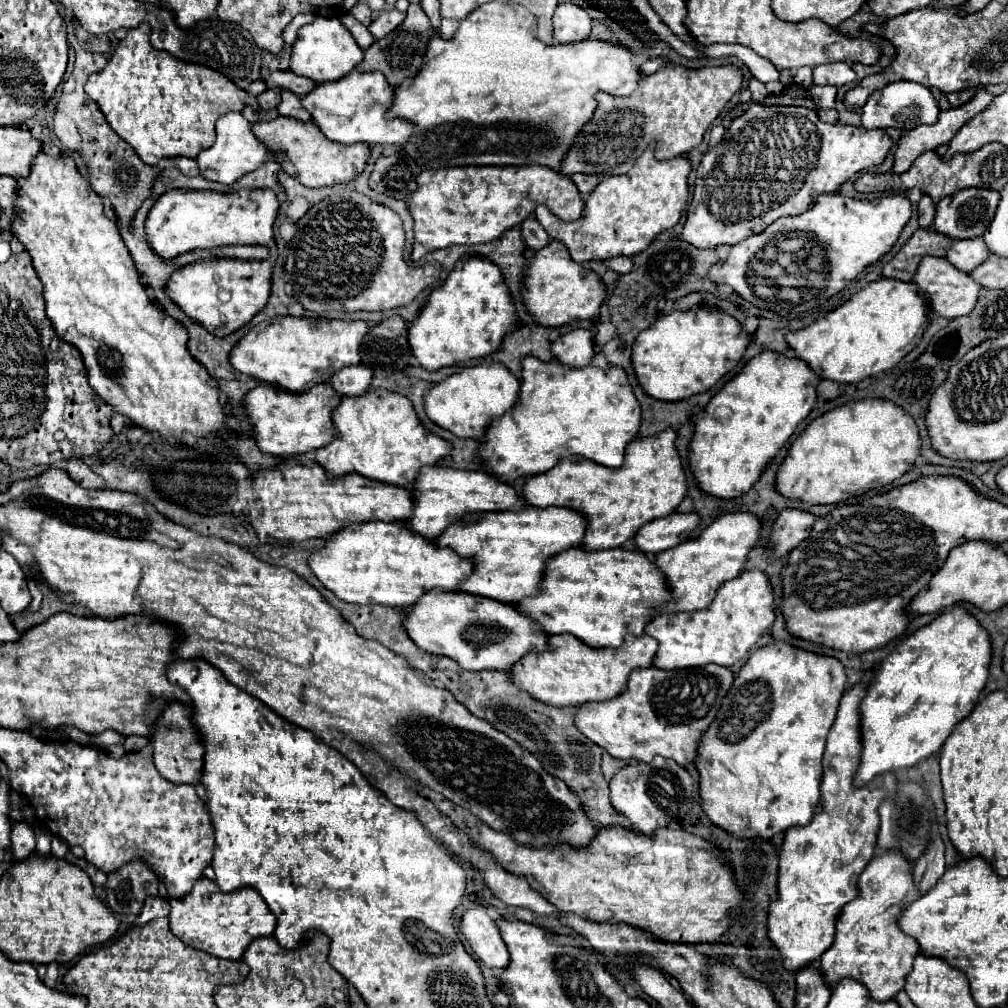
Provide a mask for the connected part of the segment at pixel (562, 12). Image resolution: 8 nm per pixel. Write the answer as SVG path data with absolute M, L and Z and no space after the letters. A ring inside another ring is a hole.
M560 4L554 12L554 44L572 44L590 38L592 18L580 6Z

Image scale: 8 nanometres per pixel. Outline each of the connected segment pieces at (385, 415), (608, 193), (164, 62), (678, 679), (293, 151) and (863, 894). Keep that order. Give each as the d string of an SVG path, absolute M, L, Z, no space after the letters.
M370 388L362 396L344 396L332 412L332 424L336 426L332 442L316 450L316 462L330 478L356 472L392 486L412 486L422 466L440 462L452 450L450 442L426 432L406 396L384 388Z
M650 146L632 166L630 172L622 174L622 176L612 176L602 180L592 194L586 198L584 202L584 210L582 216L574 222L562 222L560 218L554 218L552 212L548 212L546 206L536 206L534 216L536 220L542 224L542 228L548 232L550 238L560 240L570 256L578 262L578 264L586 264L590 260L608 260L614 256L636 256L638 252L646 250L648 244L662 232L662 230L670 230L678 224L686 198L688 198L688 172L690 172L690 162L688 158L680 156L680 158L672 158L672 160L656 160L654 158L654 146Z
M138 24L128 30L126 40L120 40L106 68L88 78L86 94L100 106L110 128L126 140L146 164L178 156L196 158L212 146L216 138L214 122L222 114L240 112L248 104L258 108L256 98L240 90L220 72L176 60L152 48L148 24Z
M708 664L704 668L684 668L684 670L634 670L632 678L628 678L628 690L620 694L620 698L612 698L612 702L588 702L588 706L580 706L574 714L574 726L592 742L602 746L614 758L634 758L640 762L652 762L654 756L672 758L680 766L692 764L696 758L698 742L708 724L714 720L720 700L726 696L732 686L732 672L724 666Z
M278 116L268 122L252 124L252 132L272 154L286 154L290 164L294 166L296 180L308 188L324 188L324 186L350 182L364 170L370 158L368 144L332 142L324 138L324 134L312 122L298 122L292 118Z
M882 852L882 856L876 856L876 858L872 858L872 862L868 862L866 870L860 874L860 880L858 880L858 896L848 906L844 906L844 910L840 912L840 918L836 920L834 944L820 958L820 972L822 972L826 986L836 986L844 978L854 978L868 988L870 998L876 1002L890 1000L896 992L900 992L904 988L906 976L910 974L912 962L918 954L916 940L902 934L902 930L896 924L896 920L902 912L900 906L904 902L918 900L918 888L912 882L912 868L910 866L912 864L904 862L904 856L898 852L888 852L888 854Z

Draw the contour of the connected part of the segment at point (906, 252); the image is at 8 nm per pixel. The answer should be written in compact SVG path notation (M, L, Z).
M918 228L900 248L900 252L882 268L882 276L910 282L916 274L918 262L924 256L946 256L950 242L952 240L944 234L936 234L928 228Z

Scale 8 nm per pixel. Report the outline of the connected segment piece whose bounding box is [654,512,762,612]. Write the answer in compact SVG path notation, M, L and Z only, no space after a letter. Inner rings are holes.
M734 512L716 518L696 540L678 544L666 552L660 552L654 562L666 576L668 588L672 590L672 602L660 612L694 612L706 608L718 588L736 578L746 562L746 554L760 540L760 520L750 512Z

